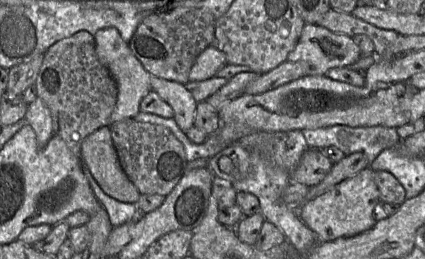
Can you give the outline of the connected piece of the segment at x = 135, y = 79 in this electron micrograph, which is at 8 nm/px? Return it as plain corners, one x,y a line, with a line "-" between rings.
116,28
100,29
93,37
97,58
113,77
118,89
117,102
111,114
111,122
134,118
141,111
141,100
152,90
151,74
145,70
142,63
135,57
129,48
129,44
123,40

